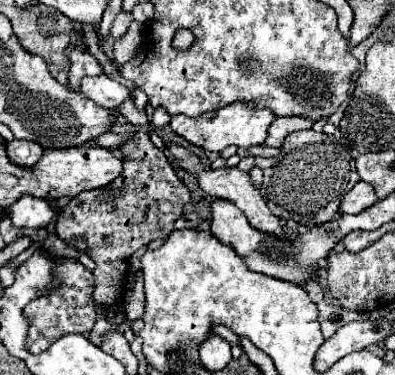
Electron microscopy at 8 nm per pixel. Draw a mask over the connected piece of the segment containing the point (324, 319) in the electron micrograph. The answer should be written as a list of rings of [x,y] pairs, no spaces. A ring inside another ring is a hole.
[[[322,299],[318,303],[318,321],[322,325],[322,333],[326,339],[330,339],[342,325],[350,321],[370,321],[368,313],[356,313],[356,311],[346,311],[340,305],[332,303],[330,299]]]

